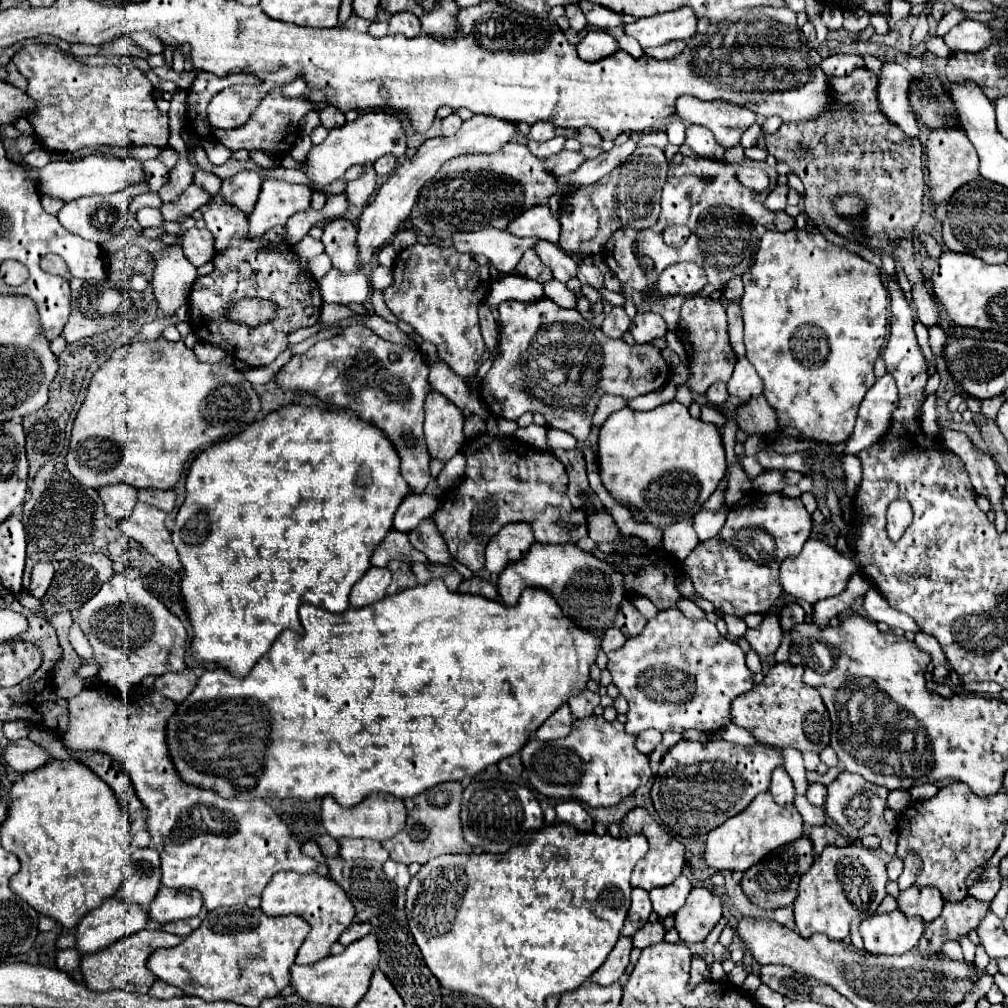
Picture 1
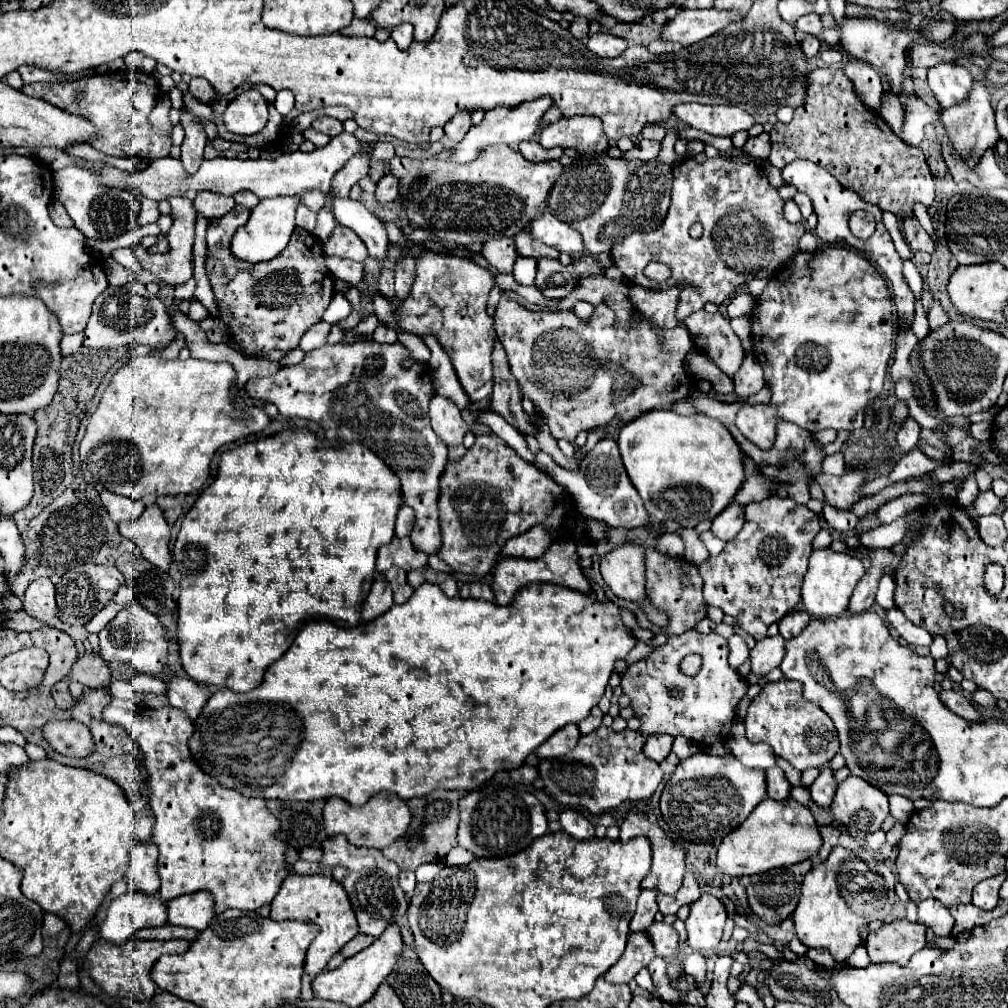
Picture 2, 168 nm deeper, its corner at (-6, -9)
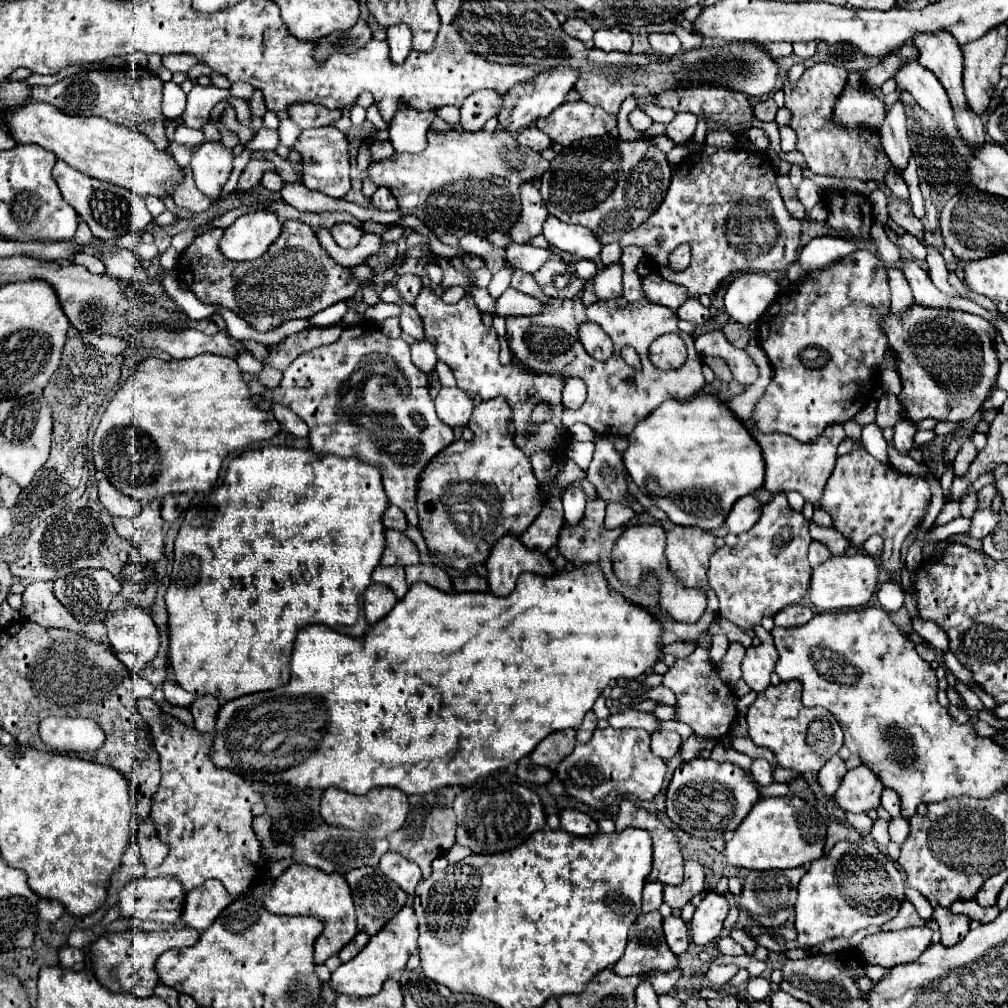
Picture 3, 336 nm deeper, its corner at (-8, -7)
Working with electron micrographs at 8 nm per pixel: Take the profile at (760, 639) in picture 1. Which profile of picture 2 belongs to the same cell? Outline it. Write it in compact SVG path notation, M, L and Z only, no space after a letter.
M781 635L757 641L757 645L749 651L751 673L755 673L757 677L765 677L771 669L781 665L783 655L785 655L785 639L781 639Z

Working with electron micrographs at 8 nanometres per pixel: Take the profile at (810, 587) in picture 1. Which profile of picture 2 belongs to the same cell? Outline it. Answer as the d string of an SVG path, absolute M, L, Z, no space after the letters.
M831 549L813 551L809 559L809 569L803 581L803 589L801 589L801 601L805 611L819 619L843 615L847 611L851 593L863 575L865 575L863 563L855 557L849 557L847 553L835 553Z

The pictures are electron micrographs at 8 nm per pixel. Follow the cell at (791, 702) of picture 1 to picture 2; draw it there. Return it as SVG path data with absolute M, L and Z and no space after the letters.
M781 679L777 683L765 683L761 693L751 701L745 717L747 739L751 743L769 743L777 757L783 757L799 771L809 767L821 769L839 753L837 729L831 717L815 703L805 701L801 693L803 687L797 681Z

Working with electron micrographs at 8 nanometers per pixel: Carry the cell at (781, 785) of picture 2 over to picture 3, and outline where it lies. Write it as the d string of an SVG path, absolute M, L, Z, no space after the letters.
M755 759L753 765L751 765L751 775L753 779L763 785L763 787L769 787L775 779L773 779L773 767L765 761L765 759Z

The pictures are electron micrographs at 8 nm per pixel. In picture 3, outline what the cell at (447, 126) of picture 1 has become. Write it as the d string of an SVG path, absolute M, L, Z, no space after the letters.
M489 89L475 91L463 101L461 107L461 129L463 131L479 131L489 117L495 117L499 111L501 95L491 93Z

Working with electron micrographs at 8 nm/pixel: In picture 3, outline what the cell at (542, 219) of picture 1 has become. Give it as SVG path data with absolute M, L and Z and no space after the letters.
M549 217L543 225L543 235L551 247L565 251L577 259L595 259L601 251L595 235L583 225L569 225Z

